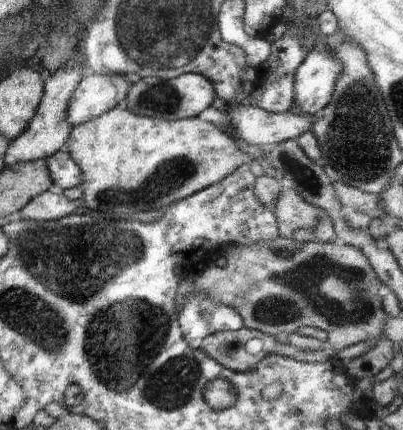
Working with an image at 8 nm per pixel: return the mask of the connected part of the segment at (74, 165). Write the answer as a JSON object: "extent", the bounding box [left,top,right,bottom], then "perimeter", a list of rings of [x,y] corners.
{"extent":[48,149,84,189],"perimeter":[[[66,149],[49,156],[48,167],[53,184],[58,184],[60,188],[71,189],[80,186],[84,182],[80,165]]]}

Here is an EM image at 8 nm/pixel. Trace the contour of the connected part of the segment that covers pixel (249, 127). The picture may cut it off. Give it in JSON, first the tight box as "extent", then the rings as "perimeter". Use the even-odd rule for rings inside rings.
{"extent":[227,104,316,146],"perimeter":[[[240,104],[233,109],[227,108],[227,111],[233,136],[256,146],[295,139],[310,127],[316,118],[295,114],[291,110],[285,113],[271,113],[252,104]]]}

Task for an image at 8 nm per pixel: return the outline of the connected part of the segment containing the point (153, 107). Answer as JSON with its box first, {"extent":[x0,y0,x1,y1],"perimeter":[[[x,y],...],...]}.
{"extent":[126,73,216,121],"perimeter":[[[186,73],[173,79],[160,80],[158,77],[144,77],[133,82],[126,104],[129,109],[143,117],[175,121],[198,117],[208,106],[216,104],[212,83],[200,73]]]}

